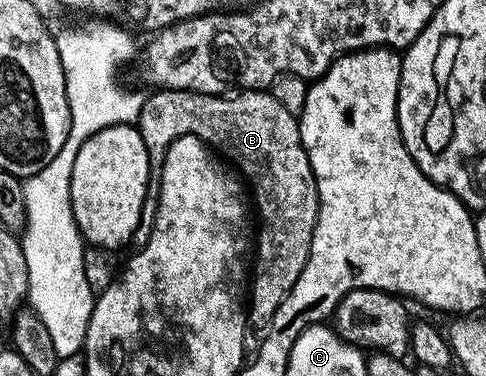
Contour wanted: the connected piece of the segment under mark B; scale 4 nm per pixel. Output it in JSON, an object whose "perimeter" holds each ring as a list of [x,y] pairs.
{"perimeter":[[[164,89],[152,93],[153,96],[150,94],[146,98],[135,124],[147,149],[149,180],[143,209],[139,213],[139,225],[135,225],[131,240],[132,246],[139,248],[147,245],[151,237],[165,148],[184,135],[199,137],[244,176],[252,202],[253,199],[257,202],[261,228],[255,231],[257,260],[253,263],[253,300],[247,303],[247,323],[252,330],[254,327],[258,333],[264,332],[275,317],[275,309],[283,305],[283,297],[287,297],[295,281],[299,281],[303,265],[307,265],[319,213],[317,182],[301,144],[298,116],[289,113],[265,89],[241,89],[228,95],[200,95],[194,91]]]}

